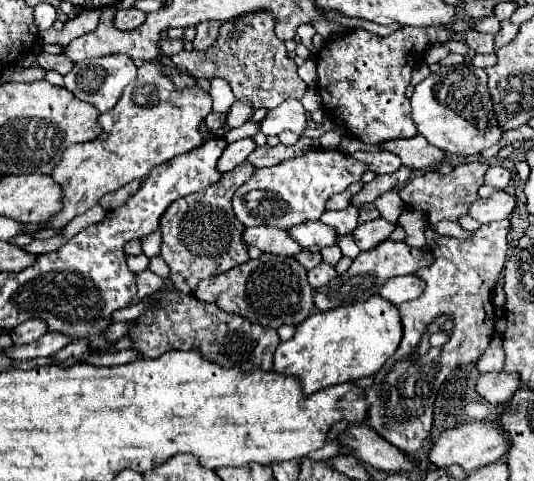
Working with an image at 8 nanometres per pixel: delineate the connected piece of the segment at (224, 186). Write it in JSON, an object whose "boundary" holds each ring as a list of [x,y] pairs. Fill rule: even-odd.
{"boundary":[[[241,163],[229,174],[223,174],[217,185],[185,195],[161,215],[161,257],[169,267],[169,279],[181,293],[193,293],[201,279],[221,275],[235,265],[249,261],[247,245],[243,243],[243,225],[237,223],[231,199],[233,193],[253,175],[249,163]]]}

